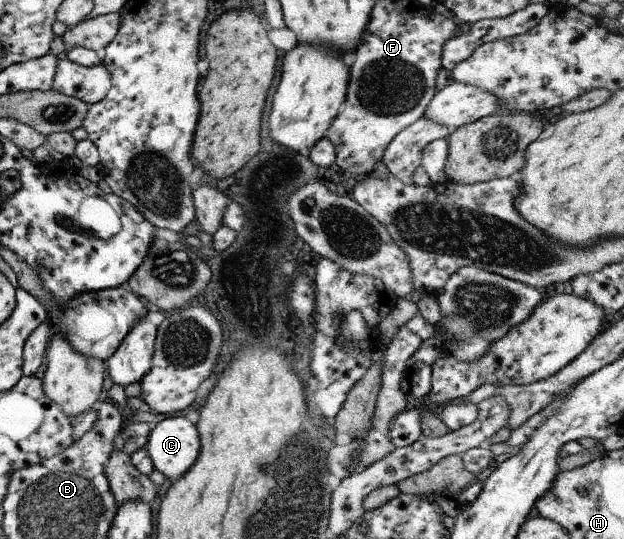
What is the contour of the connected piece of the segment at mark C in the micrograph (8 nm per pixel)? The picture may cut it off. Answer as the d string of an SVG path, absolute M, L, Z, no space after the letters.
M170 416L153 424L144 448L158 472L180 478L200 454L200 436L192 422Z

